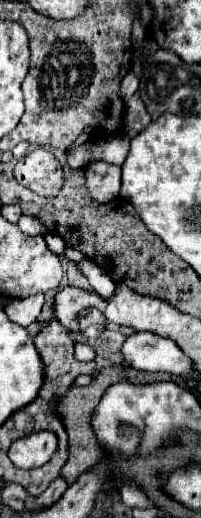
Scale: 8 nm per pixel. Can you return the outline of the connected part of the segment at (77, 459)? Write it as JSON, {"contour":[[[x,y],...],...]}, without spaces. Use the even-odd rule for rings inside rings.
{"contour":[[[119,365],[115,367],[109,367],[109,369],[101,369],[99,375],[95,377],[95,381],[91,381],[91,385],[87,387],[77,387],[73,385],[67,395],[63,397],[63,401],[59,403],[59,415],[63,417],[63,425],[67,429],[67,435],[69,435],[69,461],[65,463],[63,467],[63,477],[67,479],[67,483],[71,485],[83,471],[91,469],[95,463],[99,463],[103,459],[103,449],[97,445],[93,433],[91,433],[91,427],[89,427],[89,419],[91,419],[91,413],[95,409],[95,405],[99,403],[101,395],[105,393],[105,389],[117,381],[121,381],[123,377],[129,377],[133,383],[155,383],[155,381],[177,381],[177,383],[183,383],[179,381],[179,377],[175,375],[169,375],[169,373],[147,373],[147,371],[123,371]]]}

